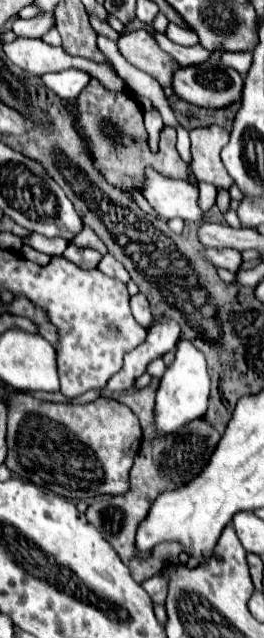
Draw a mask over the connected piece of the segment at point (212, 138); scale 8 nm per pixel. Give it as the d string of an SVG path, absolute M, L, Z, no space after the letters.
M219 125L209 127L197 127L191 131L191 167L195 177L201 181L209 181L215 187L225 187L233 183L229 179L229 173L225 171L221 163L221 149L229 141L229 133Z

